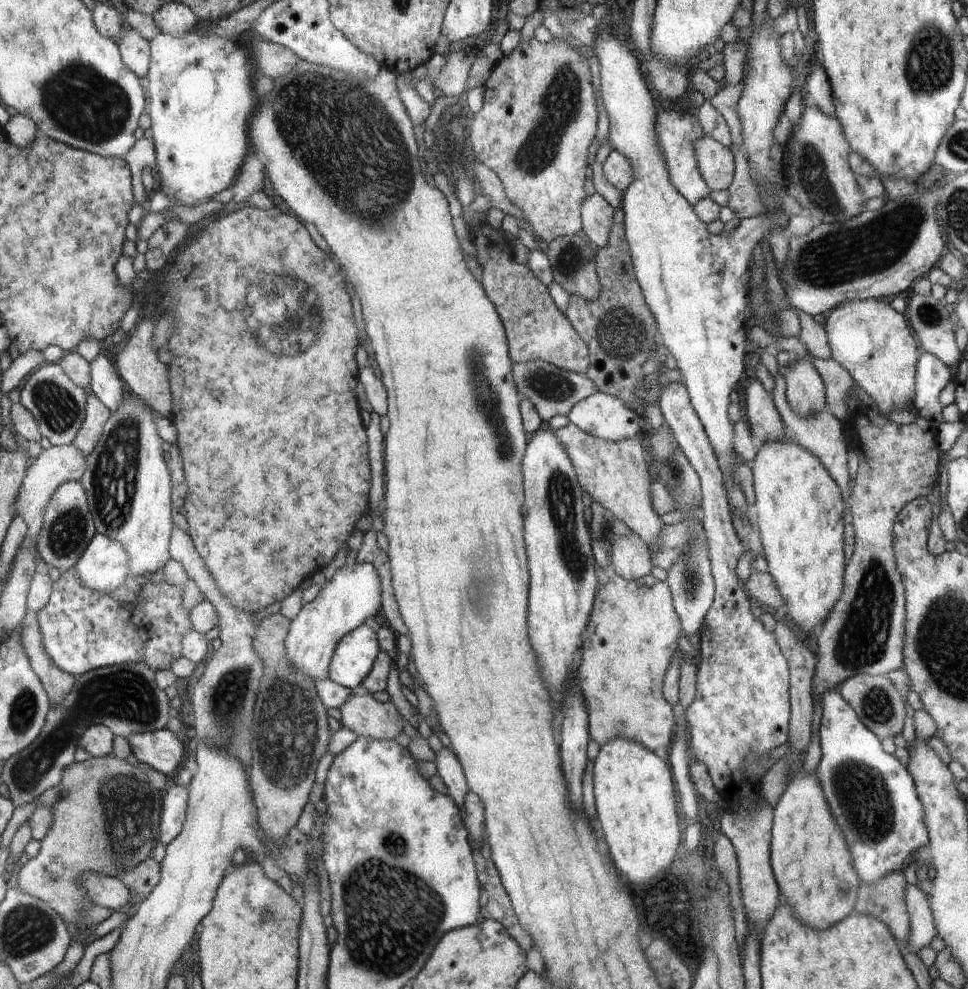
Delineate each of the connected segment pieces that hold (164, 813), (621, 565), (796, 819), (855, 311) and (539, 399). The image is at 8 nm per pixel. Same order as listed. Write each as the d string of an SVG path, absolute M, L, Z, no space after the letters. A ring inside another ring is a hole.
M174 785L163 792L158 842L170 844L182 832L187 817L188 795L187 787L180 785Z
M632 531L628 535L618 535L609 540L609 558L614 572L626 580L635 580L650 574L653 564L649 557L649 548L647 544Z
M802 769L790 780L773 808L771 830L770 864L780 891L780 900L788 904L799 921L813 929L827 929L838 920L855 911L860 882L851 862L851 854L826 802L815 771L805 773Z
M882 299L844 301L831 310L825 331L831 357L846 368L848 376L872 398L878 412L888 420L892 410L902 410L914 404L916 369L919 349L906 325L905 314L900 314Z
M542 359L512 363L511 367L520 400L530 401L543 421L549 421L557 414L569 415L575 404L600 391L586 375L563 371Z

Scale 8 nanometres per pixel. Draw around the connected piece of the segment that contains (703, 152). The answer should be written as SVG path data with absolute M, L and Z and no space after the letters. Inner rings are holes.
M705 134L694 143L695 157L708 188L726 190L733 181L735 158L730 149Z

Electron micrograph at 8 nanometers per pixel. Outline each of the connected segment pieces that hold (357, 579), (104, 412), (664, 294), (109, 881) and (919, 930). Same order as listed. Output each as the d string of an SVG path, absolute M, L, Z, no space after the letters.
M355 563L348 569L338 569L326 588L317 591L316 598L305 604L291 620L285 638L289 663L313 681L329 678L331 658L339 640L381 610L381 580L371 564Z
M87 396L85 419L72 442L86 458L96 448L110 415L110 410L104 408L98 397Z
M601 28L599 35L595 40L595 48L594 56L598 58L600 62L600 72L601 72L601 92L603 98L603 105L605 106L607 115L609 116L610 126L610 140L612 140L612 148L622 153L627 159L631 160L631 167L633 168L633 181L632 184L623 192L623 199L621 202L621 206L623 209L623 213L625 216L625 233L626 238L629 244L631 261L634 265L635 275L642 289L643 297L645 298L646 304L650 309L650 312L653 314L654 320L656 321L658 330L662 335L662 342L664 346L669 350L669 353L674 356L674 360L676 360L676 365L680 369L682 379L684 381L684 386L686 388L686 392L689 394L689 399L691 400L693 409L696 411L702 426L704 427L704 432L708 437L710 446L712 447L713 453L715 454L719 469L723 474L723 487L727 494L727 503L729 504L730 510L741 511L744 513L748 510L748 514L753 514L753 508L746 503L746 498L744 497L744 492L740 489L740 486L736 485L734 482L734 470L736 465L740 464L740 460L736 458L737 454L735 453L733 447L733 424L731 418L729 417L729 406L730 406L730 393L732 392L734 386L740 378L742 378L742 374L744 374L744 356L746 354L746 329L744 328L747 324L747 286L746 286L746 278L747 271L749 270L750 256L752 256L752 250L756 248L756 245L759 241L763 240L764 237L768 236L770 232L777 227L782 227L783 229L788 226L789 220L791 216L786 216L786 214L778 214L773 215L772 217L760 216L756 215L751 219L741 220L734 228L733 231L726 232L722 231L720 234L713 235L708 232L706 229L706 225L699 218L698 215L694 212L693 206L688 204L688 201L673 187L673 184L670 182L668 169L665 165L665 159L663 158L663 154L661 153L661 149L658 146L657 139L657 128L655 124L657 112L656 108L660 105L657 98L653 98L651 96L651 92L645 84L645 80L642 77L642 73L640 72L640 68L638 65L638 60L632 56L634 52L631 52L620 42L618 36L610 36L608 30L604 30Z
M86 873L82 880L81 885L87 890L94 905L122 911L128 907L128 900L133 896L133 892L120 878L98 877L94 873Z
M905 884L905 901L910 919L911 933L904 944L907 944L909 949L916 954L924 946L930 946L932 938L937 936L927 896L918 885Z

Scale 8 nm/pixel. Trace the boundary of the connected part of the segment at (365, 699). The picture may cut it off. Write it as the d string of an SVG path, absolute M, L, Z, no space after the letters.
M362 686L355 688L339 709L342 726L359 737L395 741L394 738L403 732L402 717L396 707L390 701L374 699Z

